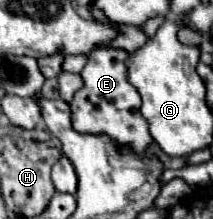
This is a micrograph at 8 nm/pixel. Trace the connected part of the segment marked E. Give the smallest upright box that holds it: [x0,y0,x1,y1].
[70,47,152,155]

